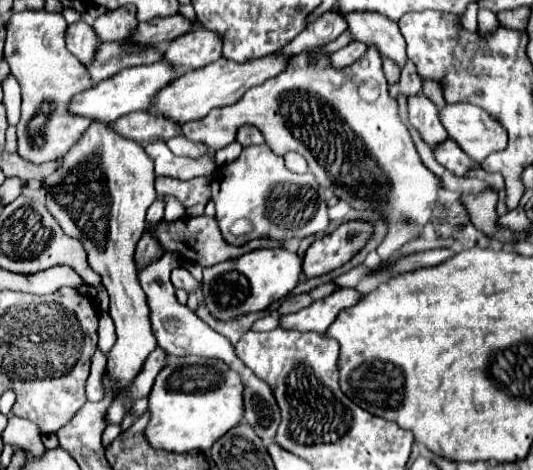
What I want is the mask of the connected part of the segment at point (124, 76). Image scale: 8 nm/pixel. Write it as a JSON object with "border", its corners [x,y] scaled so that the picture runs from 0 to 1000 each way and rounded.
{"border":[[[302,128],[295,136],[280,140],[257,140],[257,145],[238,145],[235,153],[208,162],[205,170],[193,170],[178,179],[174,187],[144,200],[137,209],[133,234],[137,243],[148,247],[167,247],[171,255],[193,255],[193,260],[212,260],[242,238],[253,234],[276,234],[287,221],[287,209],[295,204],[298,191],[306,191],[321,170],[328,166],[328,145],[321,145],[317,132]]]}

